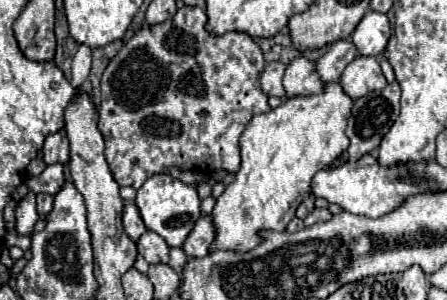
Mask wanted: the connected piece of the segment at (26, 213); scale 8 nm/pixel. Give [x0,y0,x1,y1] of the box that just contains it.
[16,192,38,234]

